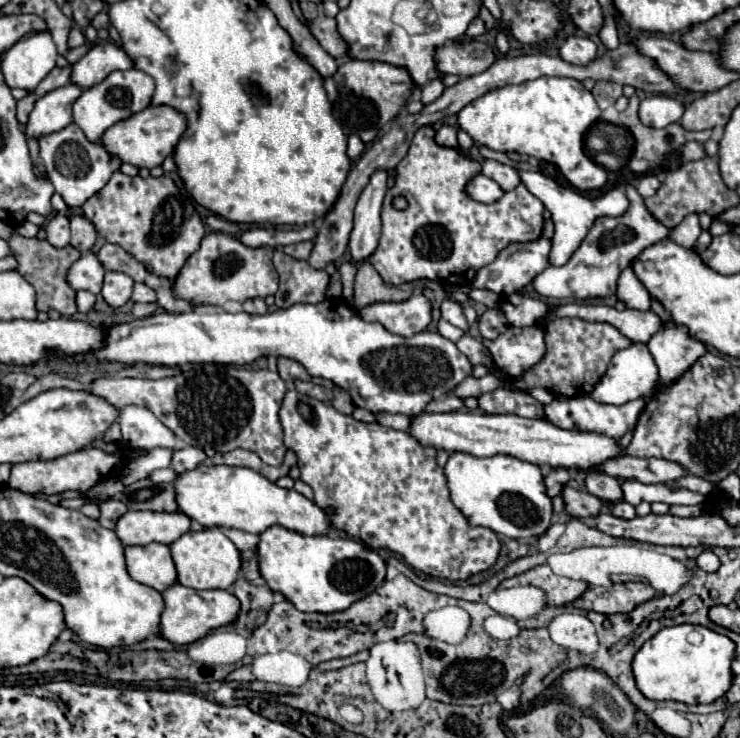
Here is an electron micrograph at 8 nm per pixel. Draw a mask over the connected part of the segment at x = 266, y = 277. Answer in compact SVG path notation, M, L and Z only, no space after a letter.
M210 233L202 239L200 249L184 263L180 269L174 293L180 299L186 299L194 305L214 305L222 307L228 301L240 301L252 297L268 297L278 291L278 273L272 265L272 249L270 247L248 247L240 243L240 239Z

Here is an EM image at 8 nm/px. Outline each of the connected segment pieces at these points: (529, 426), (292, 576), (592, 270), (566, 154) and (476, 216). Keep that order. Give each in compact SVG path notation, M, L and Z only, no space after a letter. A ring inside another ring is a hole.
M454 411L454 413L422 413L412 419L410 435L416 437L422 445L430 445L434 449L444 449L448 453L462 451L476 457L492 457L492 455L512 455L516 459L534 463L534 465L550 465L552 469L592 469L608 459L622 457L626 447L618 443L618 439L590 433L590 431L568 431L560 429L550 421L524 419L518 415L476 415L472 411Z
M280 525L268 527L260 535L256 549L260 575L272 591L282 593L298 611L338 613L368 597L386 579L386 561L355 539L302 535Z
M634 185L626 187L626 195L630 201L630 207L624 215L618 217L600 217L586 239L582 241L580 249L572 255L572 259L562 267L546 267L536 279L534 289L544 297L574 297L574 299L588 299L588 297L606 297L616 293L616 281L620 273L630 267L632 259L640 255L646 247L650 247L656 241L662 241L668 237L670 229L666 229L660 221L654 219L654 215L646 209L644 199L638 195Z
M538 77L520 85L504 85L474 99L458 113L458 125L476 145L504 153L526 153L556 163L576 189L590 191L606 183L606 169L590 161L584 153L584 133L600 119L600 113L596 99L580 81L568 77Z
M434 125L420 127L420 131L416 131L408 155L396 167L396 185L386 193L384 199L382 233L376 251L368 257L368 263L372 263L374 269L380 273L380 277L392 285L402 285L412 279L430 279L444 285L468 285L472 283L476 271L492 263L500 253L500 249L504 249L508 243L516 241L526 243L542 235L544 205L524 187L524 183L508 191L500 201L492 205L474 201L466 193L466 185L472 177L476 177L482 171L480 163L470 159L458 149L438 145L434 141L434 135L436 135ZM394 197L404 197L408 201L408 207L402 211L396 209L392 205Z

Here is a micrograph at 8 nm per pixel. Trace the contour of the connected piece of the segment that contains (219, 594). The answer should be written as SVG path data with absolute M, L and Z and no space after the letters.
M174 583L162 591L162 597L164 597L164 611L160 619L160 637L168 639L174 645L188 645L198 641L208 631L232 623L240 611L240 601L230 591L222 589L194 591L190 587Z

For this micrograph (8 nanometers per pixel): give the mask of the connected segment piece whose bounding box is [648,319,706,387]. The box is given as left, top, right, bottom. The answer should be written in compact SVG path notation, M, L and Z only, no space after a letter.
M668 319L648 341L648 349L658 365L660 387L678 379L700 355L706 353L706 345L692 339L686 327L676 327L672 319Z

